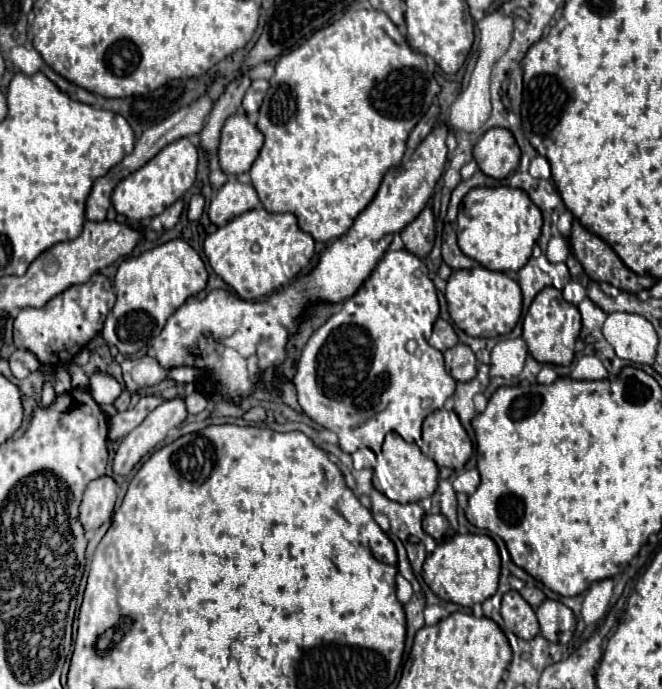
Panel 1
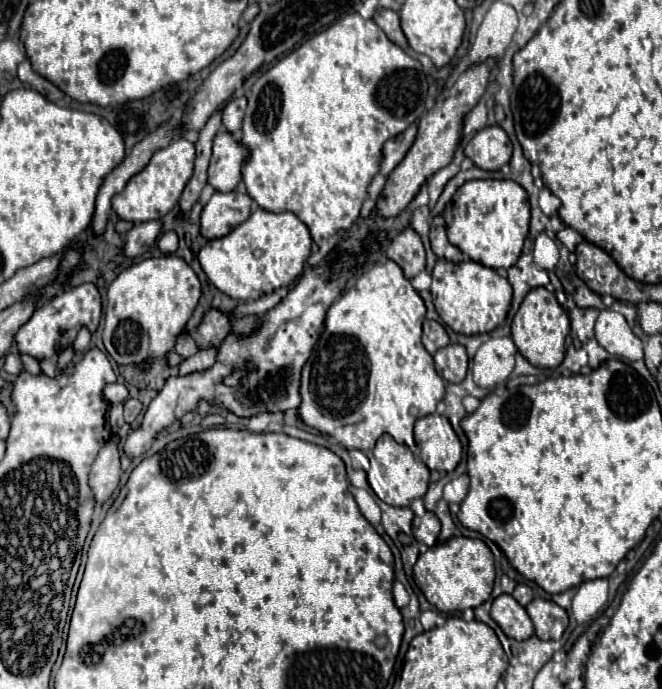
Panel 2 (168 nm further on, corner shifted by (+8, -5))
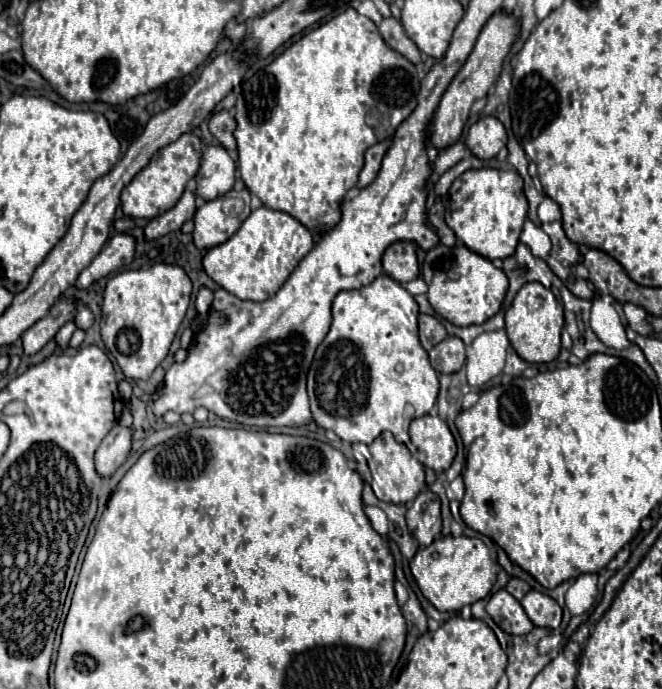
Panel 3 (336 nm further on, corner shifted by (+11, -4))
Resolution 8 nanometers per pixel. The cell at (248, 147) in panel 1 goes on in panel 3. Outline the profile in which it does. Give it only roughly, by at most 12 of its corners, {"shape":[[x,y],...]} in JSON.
{"shape":[[208,145],[196,193],[216,199],[236,181],[236,163],[222,145]]}

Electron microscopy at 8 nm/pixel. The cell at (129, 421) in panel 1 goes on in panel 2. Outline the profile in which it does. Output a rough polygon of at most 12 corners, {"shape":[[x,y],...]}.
{"shape":[[139,400],[125,402],[125,422],[131,422],[141,412]]}

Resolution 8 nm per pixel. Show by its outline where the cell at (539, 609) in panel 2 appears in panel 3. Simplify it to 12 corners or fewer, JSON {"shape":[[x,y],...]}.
{"shape":[[530,591],[520,603],[536,627],[558,629],[562,609]]}

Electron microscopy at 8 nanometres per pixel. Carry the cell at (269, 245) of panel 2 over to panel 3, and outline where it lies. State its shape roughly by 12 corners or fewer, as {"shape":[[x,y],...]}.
{"shape":[[270,207],[202,257],[238,299],[264,301],[312,249],[312,233]]}

